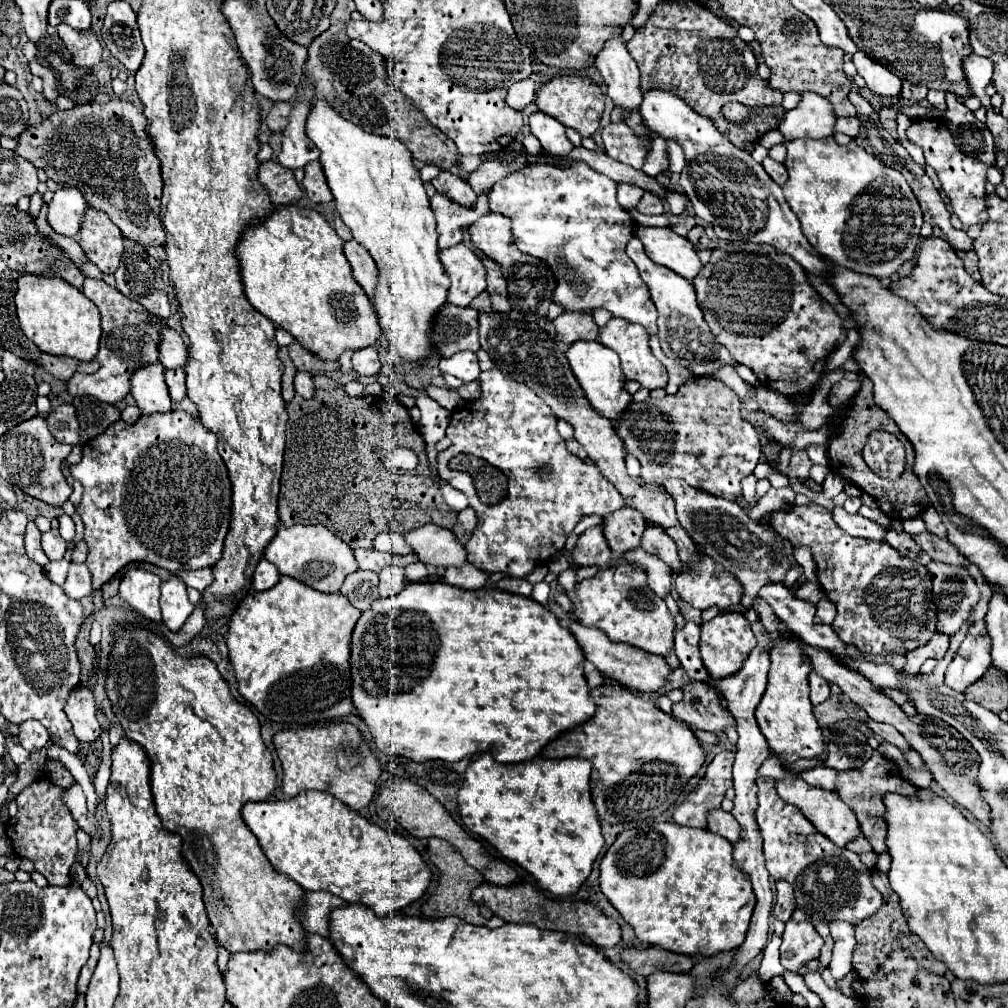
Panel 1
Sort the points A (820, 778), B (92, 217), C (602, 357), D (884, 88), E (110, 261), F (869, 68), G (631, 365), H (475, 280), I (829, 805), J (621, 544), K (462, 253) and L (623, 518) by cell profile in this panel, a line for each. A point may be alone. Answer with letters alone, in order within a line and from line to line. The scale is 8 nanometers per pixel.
A
B E
C
D F
G
H K
I
J L

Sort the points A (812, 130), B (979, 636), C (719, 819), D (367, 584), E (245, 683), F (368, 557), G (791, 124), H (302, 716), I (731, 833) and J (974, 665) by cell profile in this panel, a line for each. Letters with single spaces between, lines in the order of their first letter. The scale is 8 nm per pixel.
A G
B J
C I
D
E H
F

